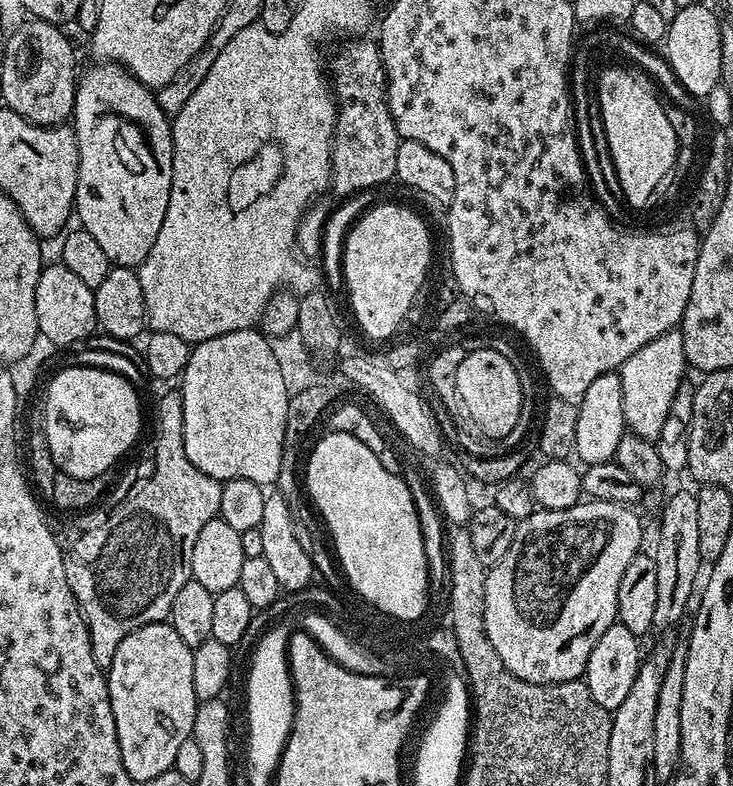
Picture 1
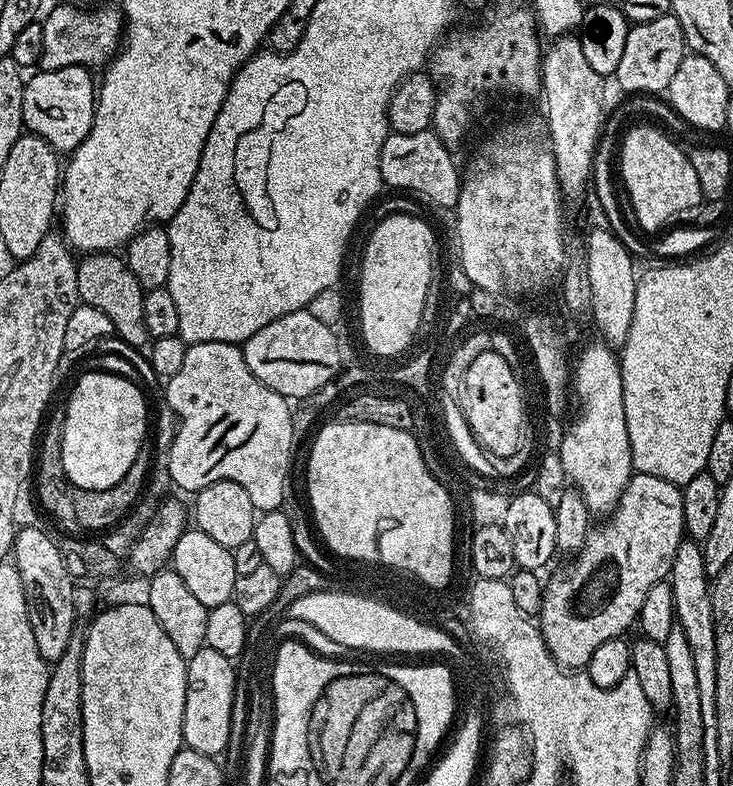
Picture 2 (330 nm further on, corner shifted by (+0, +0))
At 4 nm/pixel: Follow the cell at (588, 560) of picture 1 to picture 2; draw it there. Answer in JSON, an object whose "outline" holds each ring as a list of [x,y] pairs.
{"outline":[[[636,472],[629,478],[614,511],[599,523],[597,528],[596,525],[589,527],[584,545],[569,559],[572,561],[561,572],[554,573],[549,580],[547,578],[543,585],[538,627],[550,654],[567,670],[587,669],[590,654],[594,654],[602,642],[623,637],[624,631],[639,621],[642,602],[646,602],[650,586],[669,579],[674,554],[678,554],[678,546],[686,539],[682,491],[662,478]]]}

